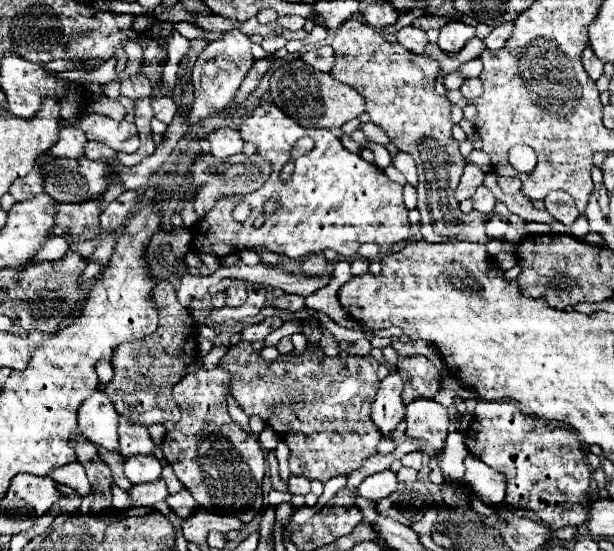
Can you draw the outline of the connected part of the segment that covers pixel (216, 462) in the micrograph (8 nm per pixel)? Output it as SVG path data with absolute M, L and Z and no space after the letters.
M217 366L211 372L199 368L197 372L183 376L173 386L173 398L181 408L181 420L167 432L163 454L181 484L191 492L201 508L217 514L233 514L241 518L241 522L249 524L257 512L265 510L261 492L265 454L259 440L237 426L227 414L225 400L229 384L229 370Z

